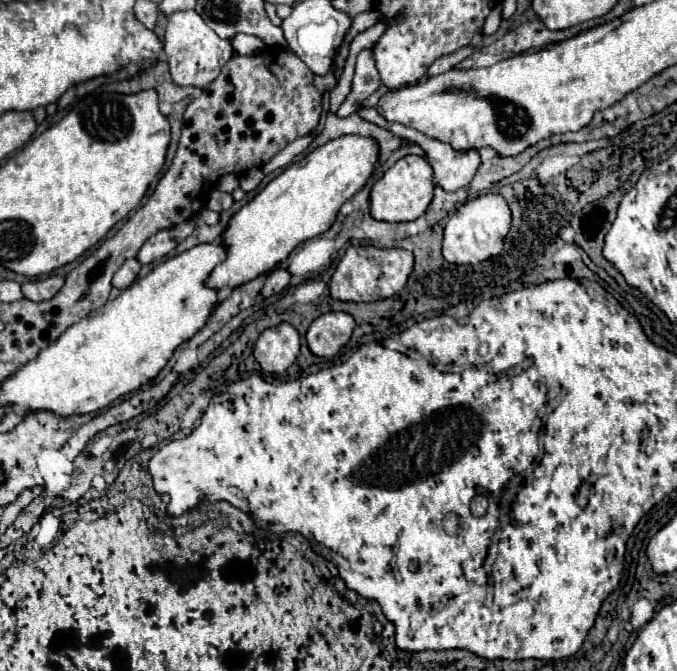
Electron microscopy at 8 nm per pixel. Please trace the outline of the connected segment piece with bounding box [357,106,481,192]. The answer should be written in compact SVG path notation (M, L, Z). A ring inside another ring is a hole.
M359 106L359 108L357 108L357 114L359 114L363 120L367 120L367 122L375 122L377 126L389 128L393 134L397 134L397 136L401 136L401 138L407 138L410 143L419 144L419 146L425 150L431 168L435 170L435 176L433 176L433 178L435 178L435 184L439 184L439 186L445 188L447 192L465 188L465 186L473 180L473 176L475 176L475 172L477 172L479 164L481 164L481 160L479 160L479 150L473 150L473 148L471 148L471 150L455 150L451 144L445 144L445 142L430 139L424 134L421 134L421 132L409 128L409 126L403 126L403 124L389 124L389 122L383 120L383 118L379 116L379 112L377 112L375 108L371 108L371 106Z

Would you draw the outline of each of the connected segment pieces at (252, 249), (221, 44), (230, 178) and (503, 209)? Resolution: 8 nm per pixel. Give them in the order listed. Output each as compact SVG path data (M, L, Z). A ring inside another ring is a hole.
M349 134L329 140L303 160L287 166L231 218L221 240L227 248L227 260L211 272L207 284L217 290L241 286L259 274L273 270L295 246L327 232L343 202L351 200L373 176L377 160L379 144L375 138Z
M195 10L175 12L169 16L165 38L163 38L167 62L171 80L177 86L195 86L195 88L207 88L221 72L221 68L229 62L233 56L233 46L229 40L219 38Z
M225 174L221 180L219 180L219 190L223 192L233 192L235 188L239 188L239 178L235 174Z
M483 194L477 196L463 206L449 218L445 226L445 240L443 240L443 256L453 264L479 264L489 256L497 256L503 250L503 240L511 228L511 210L501 194Z

